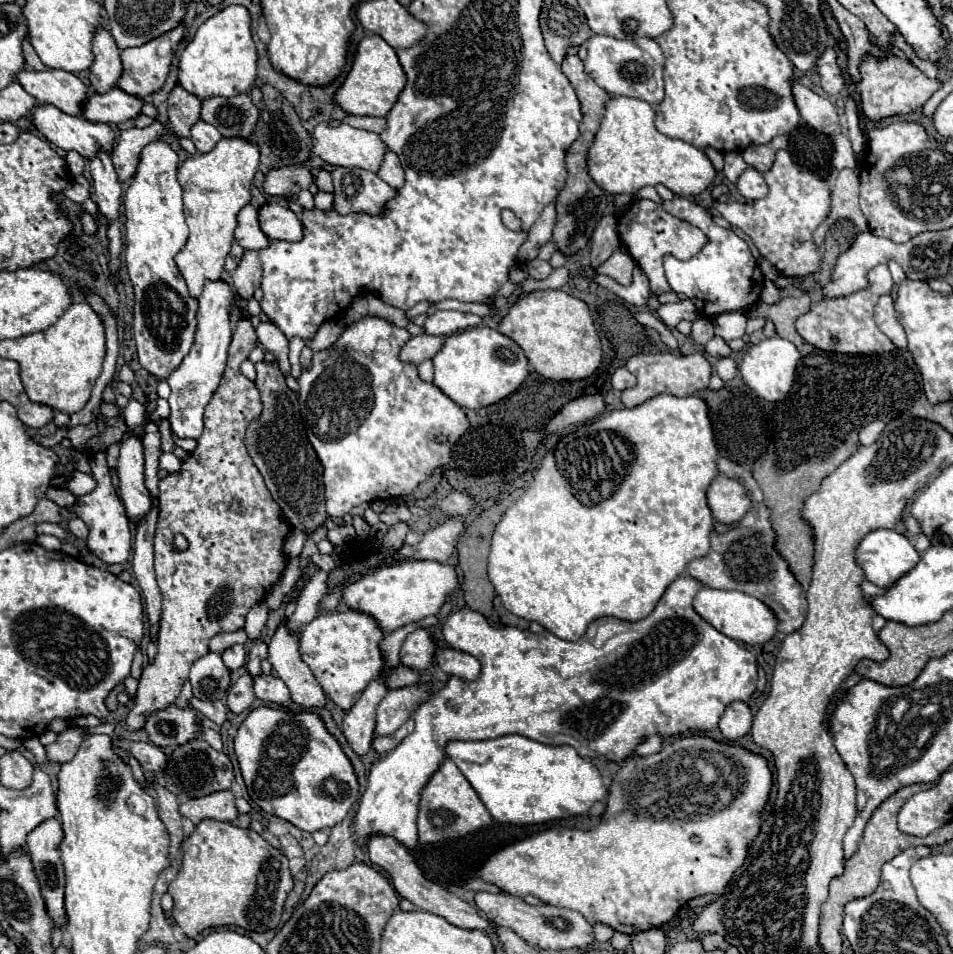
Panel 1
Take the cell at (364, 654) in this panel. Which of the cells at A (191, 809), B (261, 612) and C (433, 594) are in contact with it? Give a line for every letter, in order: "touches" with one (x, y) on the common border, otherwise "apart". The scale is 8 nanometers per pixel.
A: apart
B: apart
C: touches (367, 615)

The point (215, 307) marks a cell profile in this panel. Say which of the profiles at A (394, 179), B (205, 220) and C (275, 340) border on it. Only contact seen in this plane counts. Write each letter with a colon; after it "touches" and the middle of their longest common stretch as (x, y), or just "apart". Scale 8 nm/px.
A: apart
B: touches (204, 285)
C: apart

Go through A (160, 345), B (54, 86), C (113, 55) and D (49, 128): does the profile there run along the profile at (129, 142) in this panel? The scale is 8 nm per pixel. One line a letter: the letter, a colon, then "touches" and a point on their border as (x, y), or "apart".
A: touches (139, 157)
B: apart
C: apart
D: touches (113, 142)

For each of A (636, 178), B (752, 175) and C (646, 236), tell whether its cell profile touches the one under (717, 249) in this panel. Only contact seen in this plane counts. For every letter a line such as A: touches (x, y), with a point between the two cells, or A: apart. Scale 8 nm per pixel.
A: touches (684, 196)
B: apart
C: touches (676, 257)

